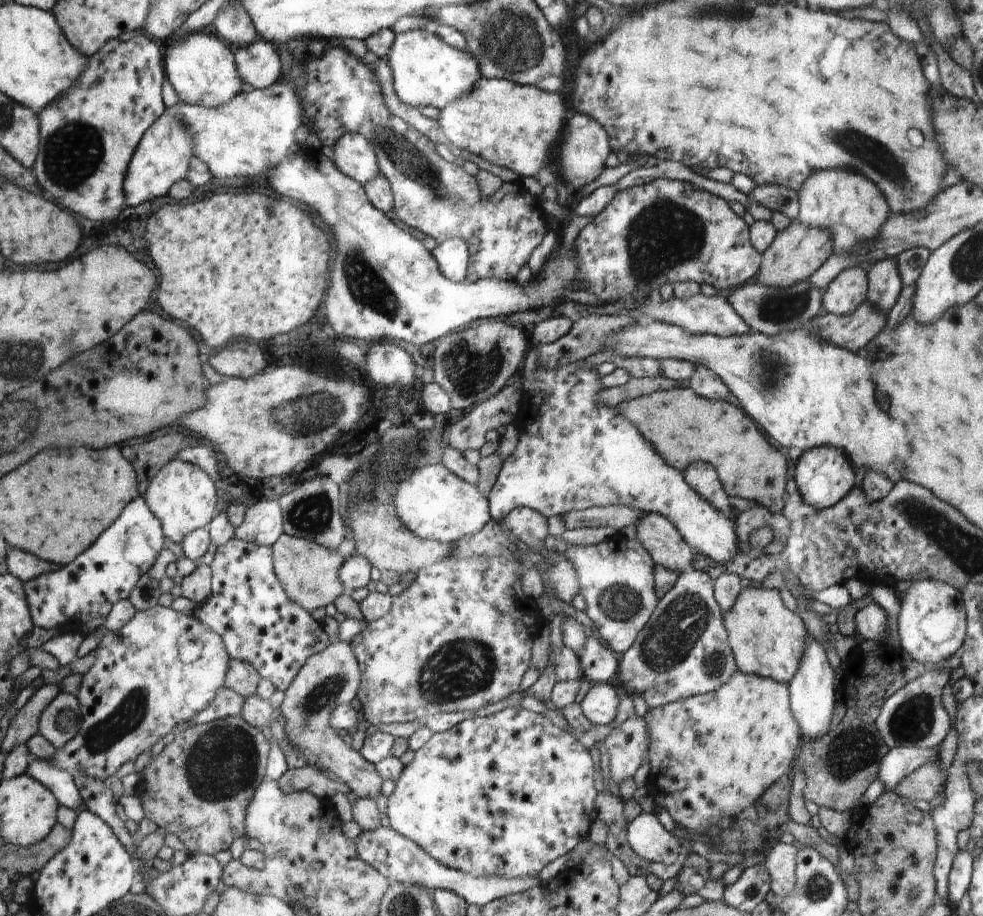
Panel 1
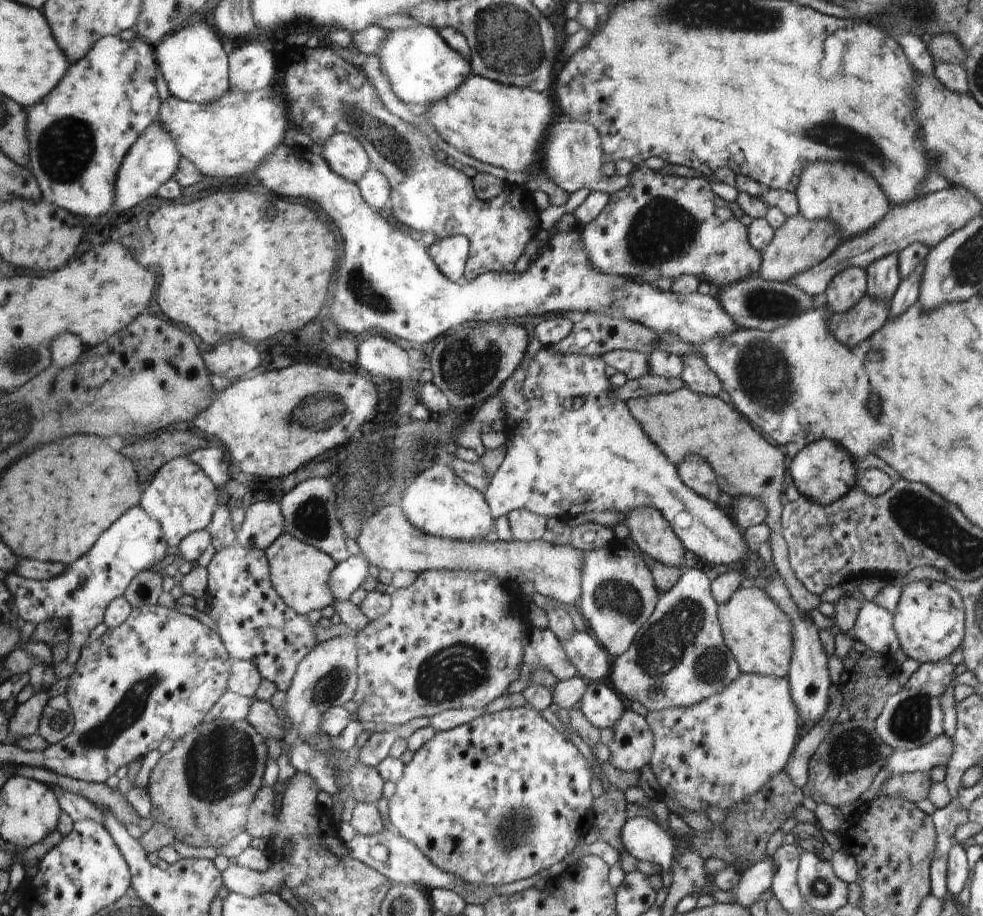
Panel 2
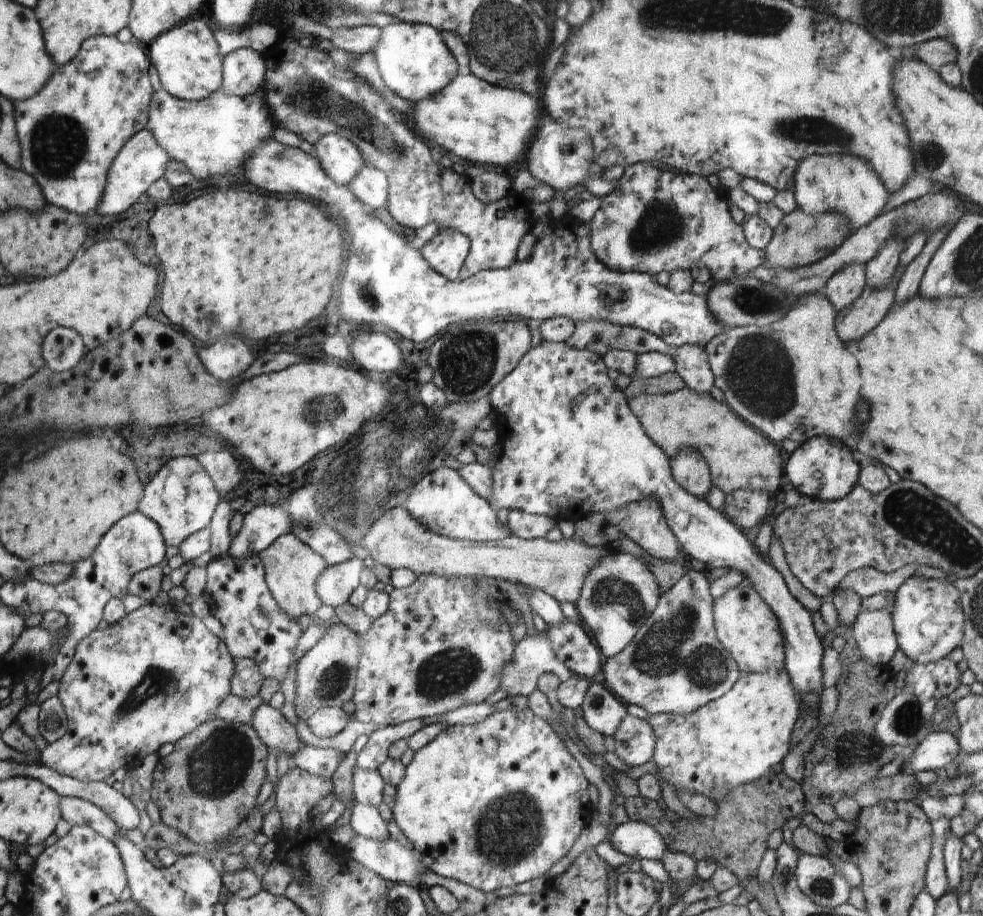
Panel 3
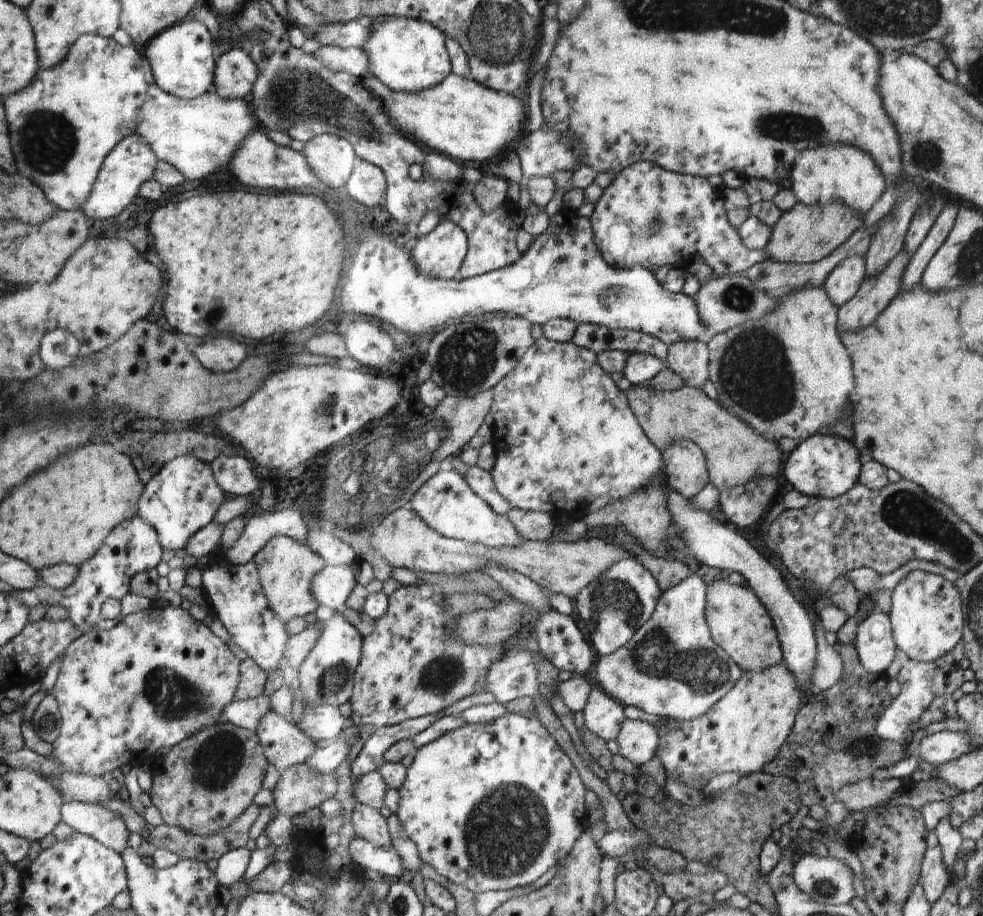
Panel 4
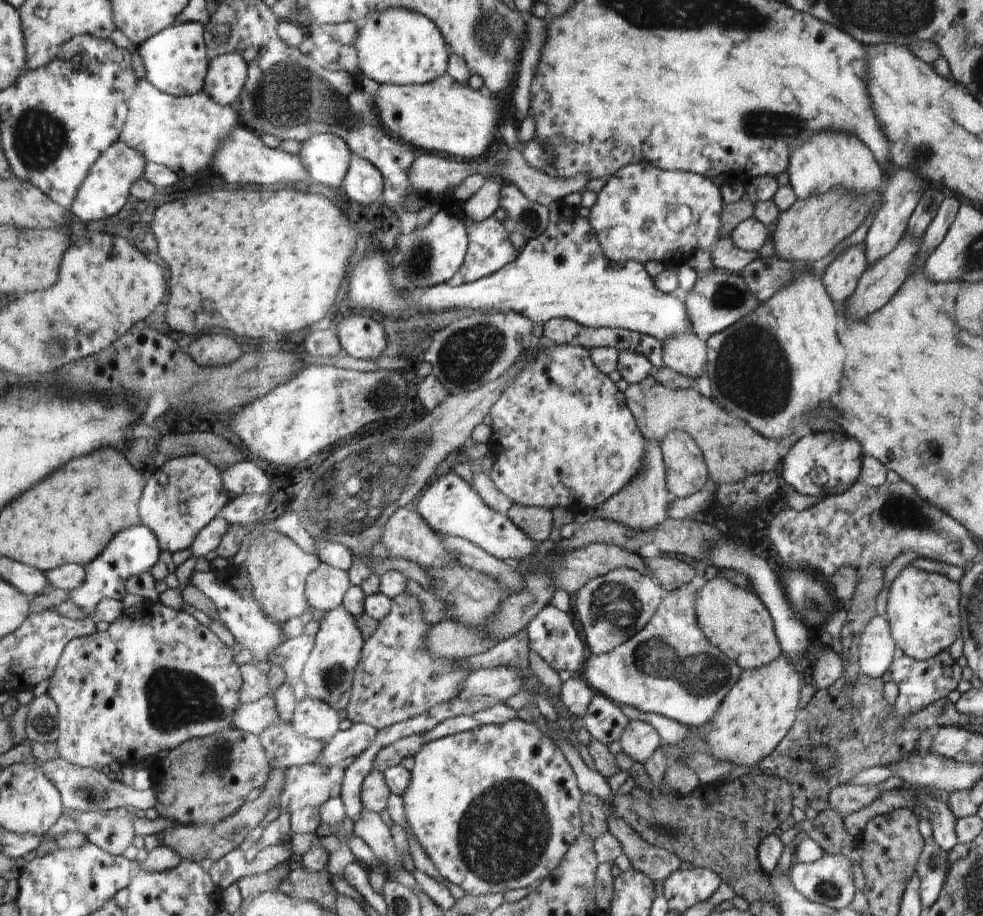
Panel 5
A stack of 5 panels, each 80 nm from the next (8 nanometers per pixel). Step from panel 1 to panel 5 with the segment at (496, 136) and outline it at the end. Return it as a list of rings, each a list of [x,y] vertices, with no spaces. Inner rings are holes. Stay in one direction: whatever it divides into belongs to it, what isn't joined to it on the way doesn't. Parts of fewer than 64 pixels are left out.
[[[447,72],[432,82],[421,85],[384,83],[377,86],[373,106],[386,127],[395,137],[421,152],[446,152],[446,156],[472,161],[484,154],[495,139],[500,106],[492,93],[475,91],[463,85]]]

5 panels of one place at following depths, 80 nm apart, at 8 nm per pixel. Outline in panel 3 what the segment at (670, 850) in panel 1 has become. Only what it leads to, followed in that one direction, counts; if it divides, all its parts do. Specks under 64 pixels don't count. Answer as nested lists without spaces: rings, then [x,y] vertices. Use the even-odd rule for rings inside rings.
[[[628,821],[616,826],[606,841],[622,854],[650,860],[660,861],[668,849],[656,830],[640,821]]]

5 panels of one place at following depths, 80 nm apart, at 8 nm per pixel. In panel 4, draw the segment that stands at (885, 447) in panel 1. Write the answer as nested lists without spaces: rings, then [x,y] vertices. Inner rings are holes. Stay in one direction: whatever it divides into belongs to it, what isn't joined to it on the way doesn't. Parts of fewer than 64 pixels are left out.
[[[812,285],[803,286],[801,289],[793,290],[792,293],[788,293],[783,297],[780,297],[777,307],[769,312],[765,317],[758,319],[757,321],[746,321],[742,325],[728,329],[727,331],[715,334],[708,342],[707,347],[709,350],[709,378],[710,382],[714,384],[716,392],[718,393],[718,399],[716,400],[720,406],[725,407],[727,411],[742,419],[758,433],[761,434],[766,440],[778,441],[782,437],[793,438],[799,443],[805,441],[806,438],[812,436],[818,432],[830,432],[826,430],[824,426],[830,426],[832,420],[840,414],[840,408],[846,404],[848,400],[848,394],[850,390],[854,388],[854,376],[852,376],[852,362],[850,362],[850,356],[846,352],[846,348],[842,346],[840,338],[838,338],[838,330],[836,330],[837,324],[837,306],[828,298],[826,291],[822,286],[815,287]]]

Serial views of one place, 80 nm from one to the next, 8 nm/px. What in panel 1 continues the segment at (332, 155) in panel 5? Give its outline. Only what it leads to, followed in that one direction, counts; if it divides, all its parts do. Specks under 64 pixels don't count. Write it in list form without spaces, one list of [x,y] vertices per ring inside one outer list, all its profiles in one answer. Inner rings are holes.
[[[343,134],[332,147],[332,152],[332,161],[337,165],[337,169],[362,186],[380,175],[377,153],[369,139],[364,139],[361,134]]]

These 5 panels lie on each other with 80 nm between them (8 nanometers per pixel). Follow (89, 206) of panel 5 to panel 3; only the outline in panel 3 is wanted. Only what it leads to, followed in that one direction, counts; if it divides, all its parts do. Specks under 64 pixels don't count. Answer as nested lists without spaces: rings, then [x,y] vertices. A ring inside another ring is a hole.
[[[142,129],[142,134],[138,138],[129,138],[126,146],[122,148],[122,154],[114,159],[114,166],[110,167],[110,178],[107,178],[106,194],[102,194],[102,202],[99,202],[98,214],[122,214],[126,212],[144,192],[148,192],[154,181],[165,176],[165,170],[168,169],[169,160],[171,159],[167,152],[157,143],[157,139],[148,129]]]

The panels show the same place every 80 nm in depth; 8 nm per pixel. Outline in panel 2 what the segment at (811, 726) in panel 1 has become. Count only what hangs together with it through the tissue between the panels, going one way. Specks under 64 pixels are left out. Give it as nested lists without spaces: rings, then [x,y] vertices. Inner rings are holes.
[[[772,573],[768,577],[768,583],[762,589],[774,601],[776,606],[790,619],[793,636],[793,651],[790,659],[789,689],[795,708],[800,716],[800,723],[818,722],[828,708],[828,689],[831,680],[828,670],[828,655],[818,637],[818,628],[806,613],[803,613],[792,600],[789,590],[786,588],[782,577],[778,573]]]

